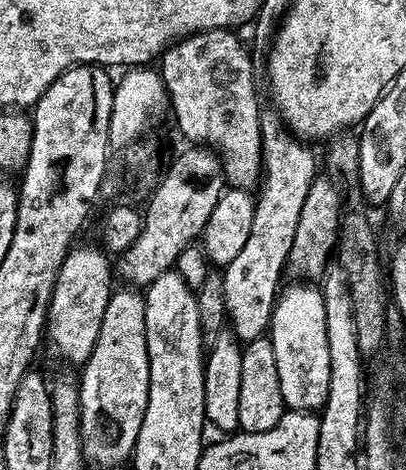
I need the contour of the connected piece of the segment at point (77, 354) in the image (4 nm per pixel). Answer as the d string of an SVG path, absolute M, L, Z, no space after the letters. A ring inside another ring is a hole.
M98 245L71 247L64 265L60 265L60 273L56 273L56 285L52 289L52 297L46 310L44 335L64 362L82 365L92 353L96 337L100 337L100 321L104 317L104 309L112 294L110 275L112 279L111 260L107 252Z

